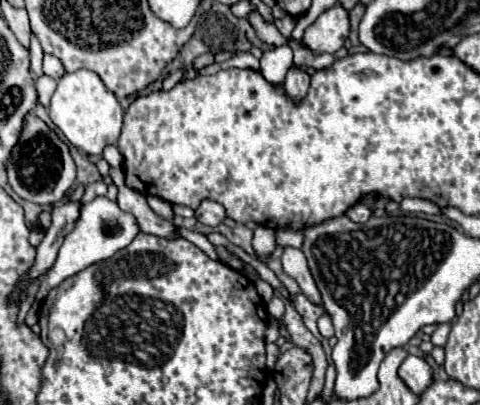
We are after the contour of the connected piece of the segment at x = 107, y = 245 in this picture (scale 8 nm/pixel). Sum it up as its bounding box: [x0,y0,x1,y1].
[35,196,141,302]

